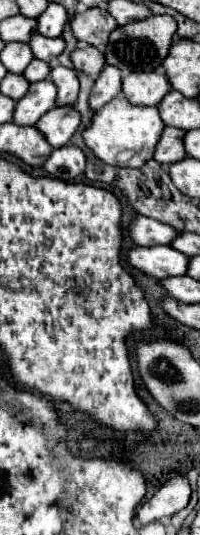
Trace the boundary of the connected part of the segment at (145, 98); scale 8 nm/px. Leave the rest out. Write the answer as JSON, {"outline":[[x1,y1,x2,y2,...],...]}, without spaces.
{"outline":[[131,72,123,78,125,98,139,106,157,106,169,90,169,78,159,72]]}

